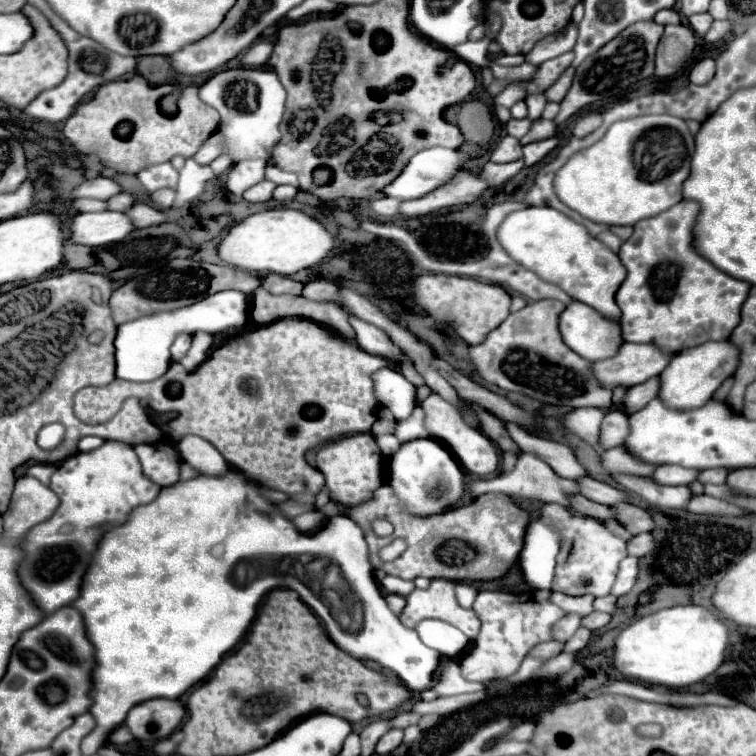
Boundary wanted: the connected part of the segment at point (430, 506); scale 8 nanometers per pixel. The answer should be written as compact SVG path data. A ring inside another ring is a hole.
M417 439L403 443L401 449L391 457L389 485L393 487L399 501L413 515L435 515L445 507L457 503L465 493L463 473L447 447L435 439Z

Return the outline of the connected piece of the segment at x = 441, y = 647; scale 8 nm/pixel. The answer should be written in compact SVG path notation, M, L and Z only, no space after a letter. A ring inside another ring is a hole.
M421 621L415 631L419 633L423 643L437 649L445 657L457 657L469 645L469 639L457 627L443 621Z

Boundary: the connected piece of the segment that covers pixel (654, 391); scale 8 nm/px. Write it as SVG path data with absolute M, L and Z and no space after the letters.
M651 377L649 381L641 383L641 385L633 385L629 389L629 393L625 395L625 411L631 415L637 409L643 409L653 397L659 395L659 385L661 385L661 377Z

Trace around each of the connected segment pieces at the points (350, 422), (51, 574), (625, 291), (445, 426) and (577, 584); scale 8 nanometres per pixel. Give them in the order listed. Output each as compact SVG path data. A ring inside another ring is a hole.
M289 317L249 333L245 341L219 347L193 373L185 373L181 367L177 367L177 363L173 363L165 377L159 377L153 383L115 379L105 387L81 389L75 395L75 413L85 423L105 423L119 411L125 399L147 399L149 407L157 413L177 413L177 417L169 423L169 435L175 441L179 441L185 433L199 435L215 445L231 467L245 471L249 477L271 489L291 495L295 501L315 503L315 495L325 485L325 479L320 471L305 463L305 453L327 441L371 429L379 411L371 375L383 367L389 367L385 357L363 351L355 341L349 341L315 321ZM309 407L317 407L319 415L307 417Z
M105 441L95 451L75 453L65 459L53 473L49 487L61 495L61 505L51 519L35 525L25 537L25 559L19 567L23 587L45 613L71 605L79 597L83 575L103 535L101 529L107 525L123 525L135 507L151 503L161 491L161 487L141 473L133 445L123 441Z
M681 201L657 217L639 221L633 235L621 245L619 257L627 269L627 281L615 299L621 309L625 341L655 343L675 355L711 339L725 341L731 337L751 285L719 271L697 253L693 247L697 215L699 205L695 201Z
M431 393L425 401L423 401L423 409L425 409L425 425L427 429L439 439L439 441L445 441L447 447L453 451L453 455L461 461L461 465L479 475L479 477L485 477L489 473L493 473L499 465L499 453L497 453L497 447L495 443L481 431L481 429L475 429L471 425L465 423L461 411L457 409L457 405L445 401L441 395L437 393Z
M547 503L541 509L541 517L553 521L563 533L561 553L557 557L557 571L551 589L561 591L565 595L587 595L587 593L595 597L609 595L619 571L619 563L627 557L627 543L617 535L613 535L601 521L593 517L573 515L563 505L557 503Z

